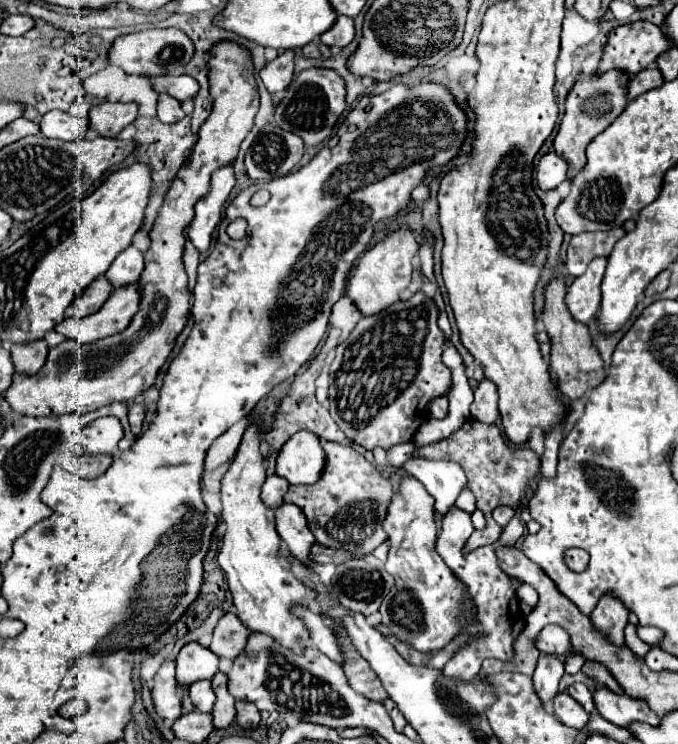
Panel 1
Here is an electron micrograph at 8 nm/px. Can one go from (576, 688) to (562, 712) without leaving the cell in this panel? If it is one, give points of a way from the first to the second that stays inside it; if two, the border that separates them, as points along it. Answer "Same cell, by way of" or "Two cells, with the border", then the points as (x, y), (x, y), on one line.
Two cells, with the border (567, 692), (575, 701), (577, 701), (577, 703), (580, 703), (585, 708), (585, 711), (591, 713)

